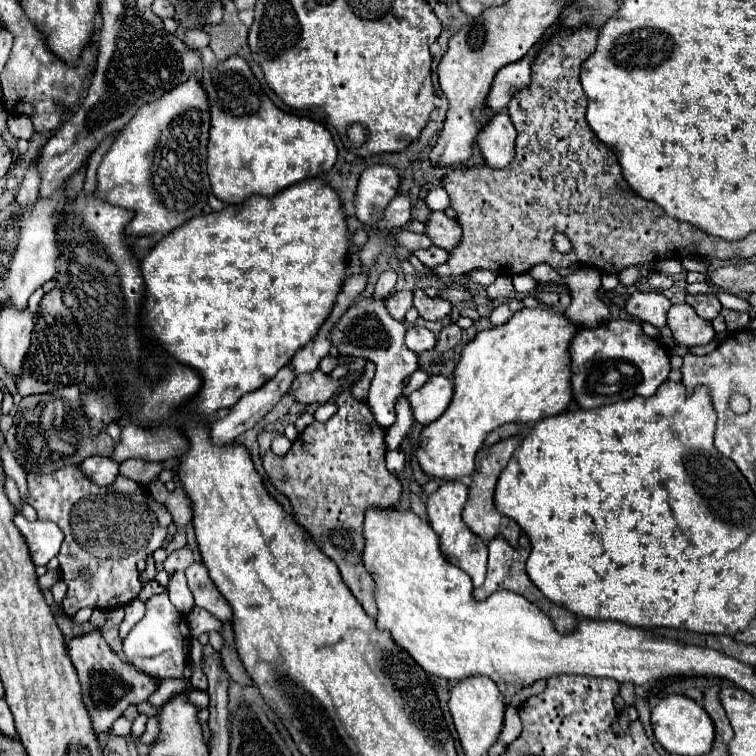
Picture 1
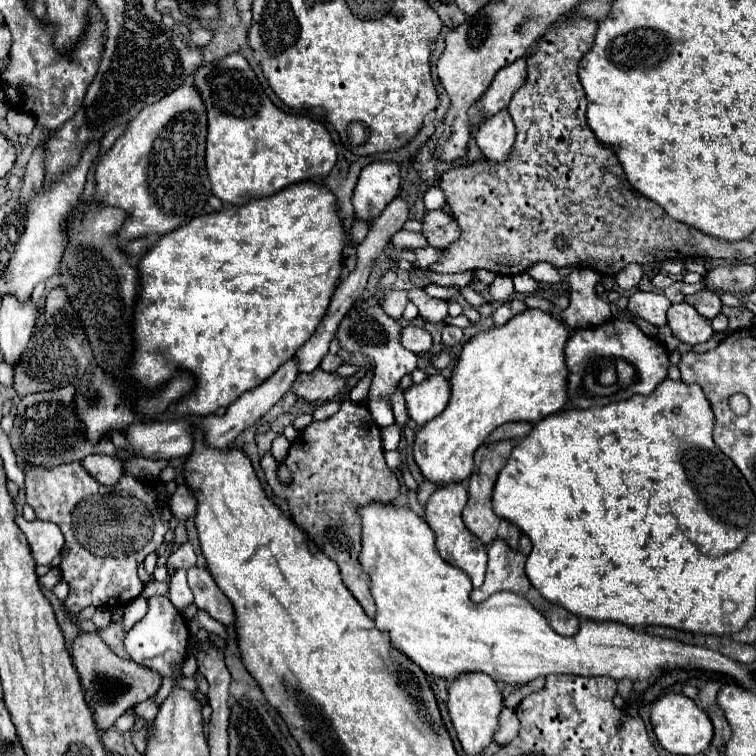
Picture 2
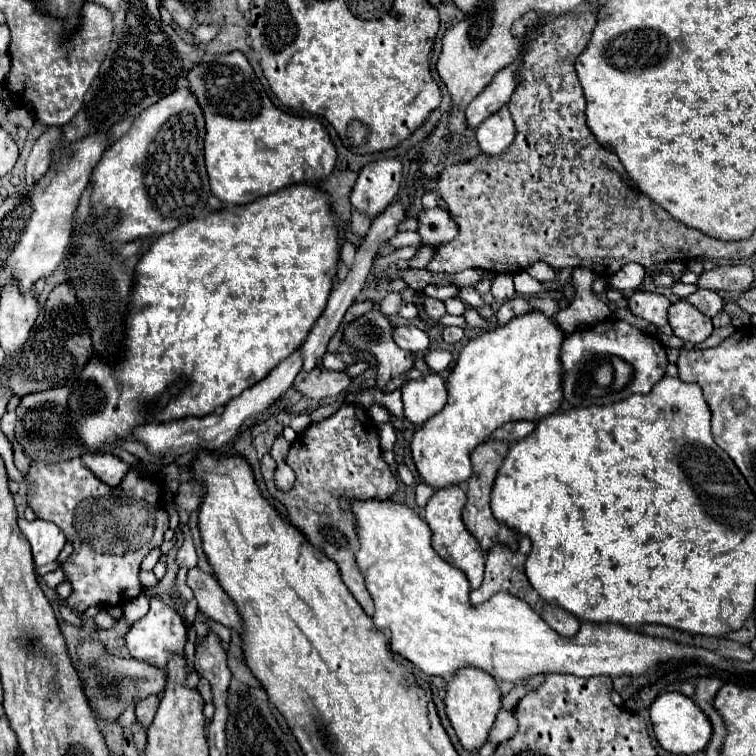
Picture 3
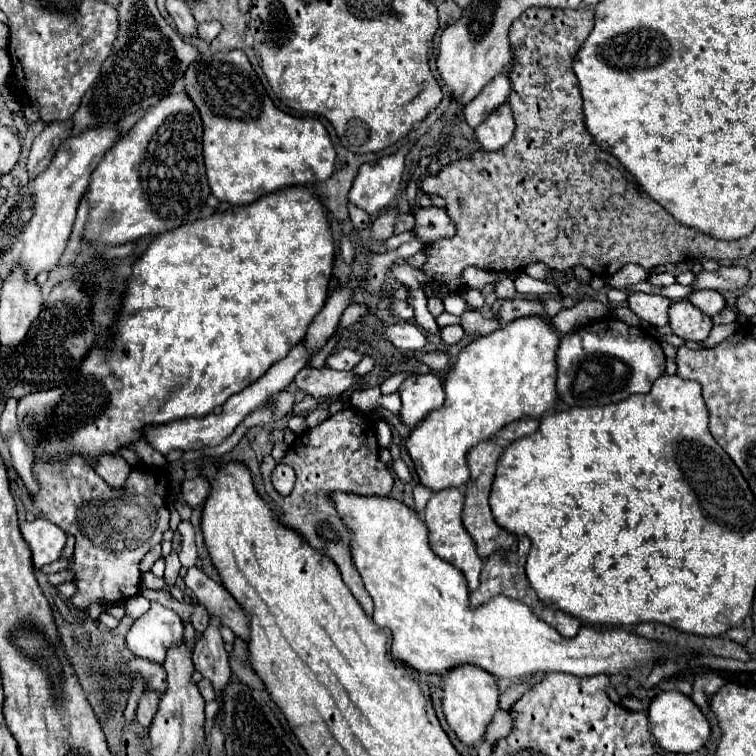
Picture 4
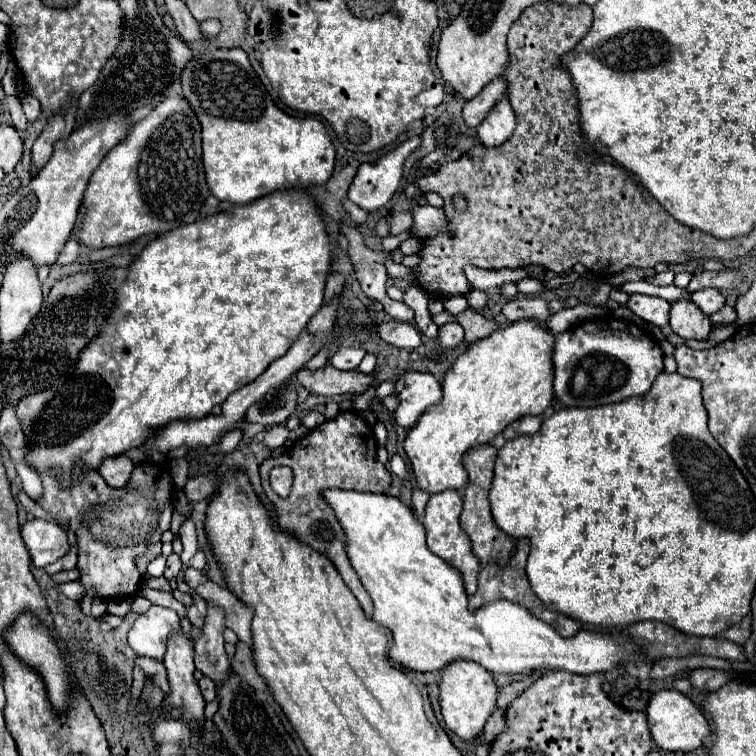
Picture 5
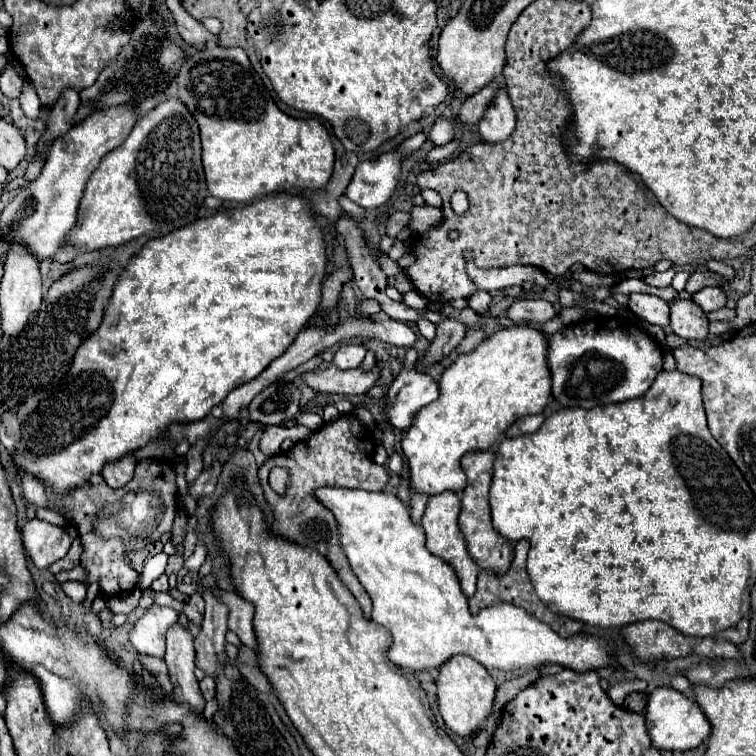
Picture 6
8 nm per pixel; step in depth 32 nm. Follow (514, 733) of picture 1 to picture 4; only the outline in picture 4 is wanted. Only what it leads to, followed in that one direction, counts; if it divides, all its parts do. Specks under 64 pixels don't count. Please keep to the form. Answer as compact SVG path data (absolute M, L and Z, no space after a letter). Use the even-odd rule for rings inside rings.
M498 710L498 712L494 714L492 724L488 726L488 732L486 732L486 742L496 744L498 740L506 738L506 736L508 736L508 732L512 732L512 728L514 728L514 722L512 722L510 714L508 714L506 710Z

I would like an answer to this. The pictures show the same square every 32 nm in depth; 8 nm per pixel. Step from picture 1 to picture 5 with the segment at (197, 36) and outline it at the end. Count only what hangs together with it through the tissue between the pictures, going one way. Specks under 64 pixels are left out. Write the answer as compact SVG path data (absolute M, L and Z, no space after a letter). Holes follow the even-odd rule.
M204 20L200 24L200 30L206 36L206 40L214 40L214 36L220 32L220 22L218 20Z

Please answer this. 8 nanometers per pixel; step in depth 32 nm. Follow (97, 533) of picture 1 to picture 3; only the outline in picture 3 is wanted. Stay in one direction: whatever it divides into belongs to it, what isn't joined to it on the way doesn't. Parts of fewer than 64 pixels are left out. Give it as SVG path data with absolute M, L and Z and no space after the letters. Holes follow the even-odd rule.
M74 458L70 462L60 462L54 466L34 462L28 470L26 486L28 486L28 504L32 506L36 516L40 520L50 520L58 524L66 540L72 542L74 546L72 554L62 562L66 580L72 584L72 594L66 598L66 606L70 610L80 614L88 606L104 606L104 608L122 606L124 602L142 594L144 586L138 580L140 562L150 550L162 544L164 532L168 530L168 514L160 508L160 490L162 490L160 482L130 470L120 486L110 488L96 476L92 476L92 472L88 472L88 468L82 464L80 458Z

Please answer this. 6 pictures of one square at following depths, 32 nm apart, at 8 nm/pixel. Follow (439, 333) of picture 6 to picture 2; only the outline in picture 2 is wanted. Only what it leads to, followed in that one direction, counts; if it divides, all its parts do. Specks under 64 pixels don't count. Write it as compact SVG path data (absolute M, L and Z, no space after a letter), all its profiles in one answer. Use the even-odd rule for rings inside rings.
M444 326L442 330L442 344L444 346L454 346L462 338L462 330L458 326Z

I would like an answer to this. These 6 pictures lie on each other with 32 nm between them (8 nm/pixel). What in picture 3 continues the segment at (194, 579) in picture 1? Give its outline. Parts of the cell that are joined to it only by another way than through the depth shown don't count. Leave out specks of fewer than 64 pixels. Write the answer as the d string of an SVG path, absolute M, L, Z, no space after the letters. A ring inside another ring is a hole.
M200 568L188 570L186 584L192 588L198 608L204 614L208 614L212 620L240 632L242 626L240 626L240 616L238 616L234 602L226 596L226 592L218 586L218 582L210 574L202 572Z

